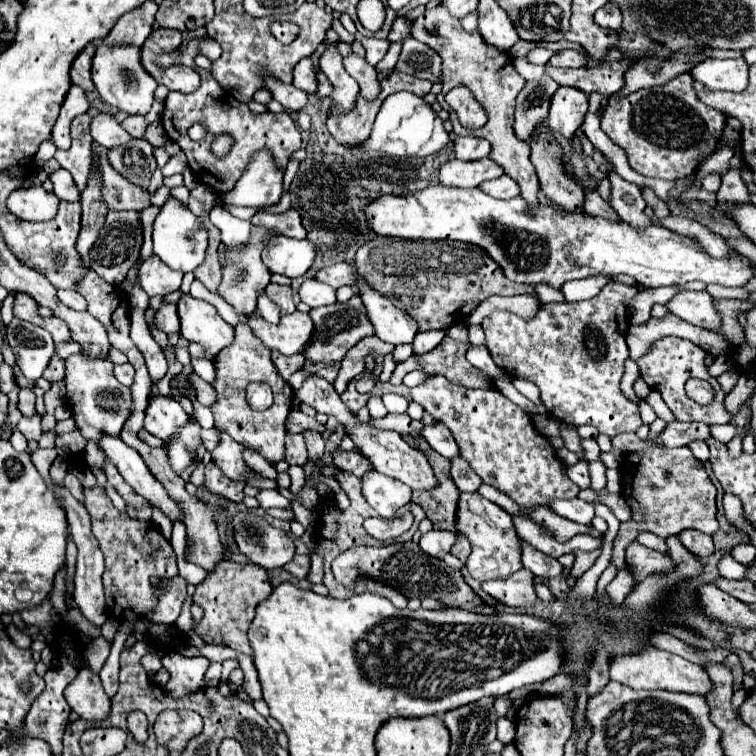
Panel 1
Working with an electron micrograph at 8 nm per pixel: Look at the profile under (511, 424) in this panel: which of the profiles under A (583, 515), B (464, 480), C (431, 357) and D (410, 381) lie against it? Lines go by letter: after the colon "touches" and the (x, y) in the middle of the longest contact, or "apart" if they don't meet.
A: touches (561, 498)
B: touches (472, 468)
C: touches (462, 385)
D: touches (421, 381)

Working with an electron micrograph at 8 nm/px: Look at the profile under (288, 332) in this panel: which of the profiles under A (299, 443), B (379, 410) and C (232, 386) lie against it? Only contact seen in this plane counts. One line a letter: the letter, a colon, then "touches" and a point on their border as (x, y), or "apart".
A: apart
B: apart
C: touches (255, 335)

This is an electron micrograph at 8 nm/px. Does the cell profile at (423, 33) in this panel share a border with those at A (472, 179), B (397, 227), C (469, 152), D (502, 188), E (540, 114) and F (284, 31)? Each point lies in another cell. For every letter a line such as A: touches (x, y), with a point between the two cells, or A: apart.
A: touches (496, 163)
B: touches (526, 204)
C: touches (480, 137)
D: touches (514, 181)
E: touches (514, 114)
F: apart

